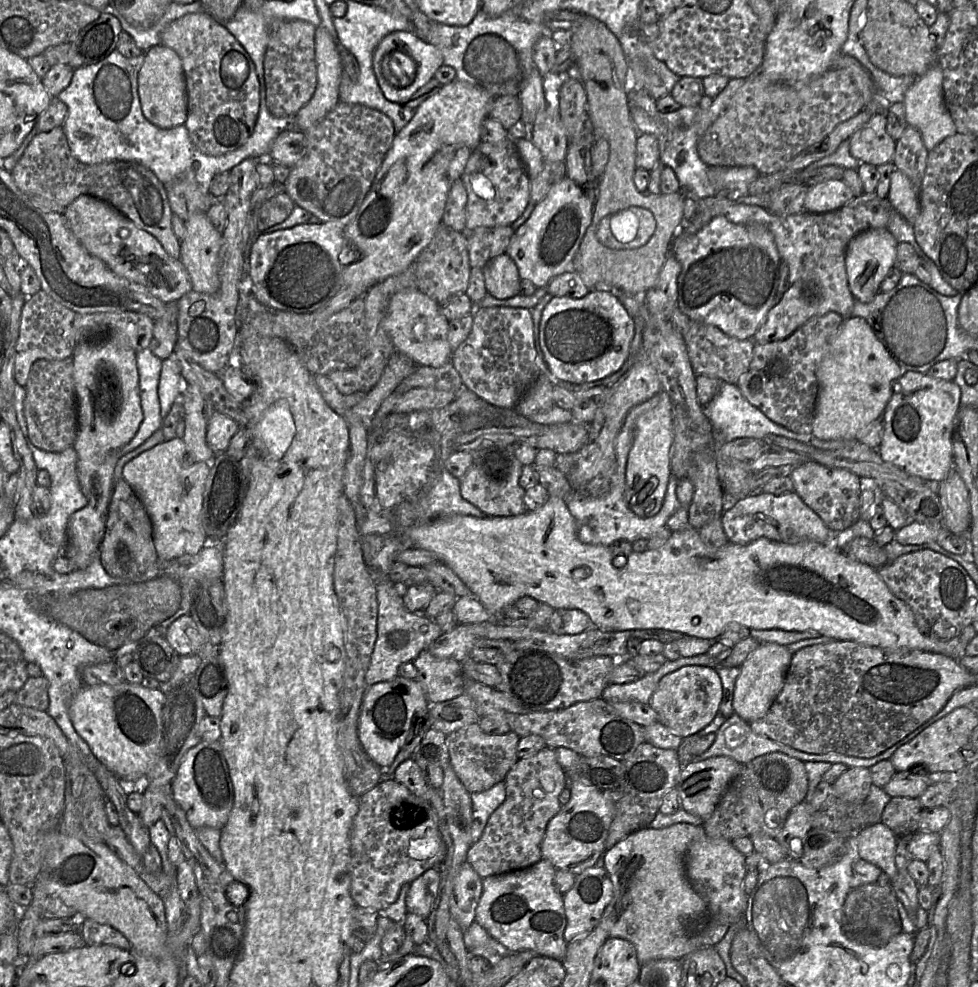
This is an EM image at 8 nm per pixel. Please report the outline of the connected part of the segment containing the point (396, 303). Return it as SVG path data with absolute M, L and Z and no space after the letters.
M417 288L406 289L392 296L386 310L383 326L395 351L407 355L418 366L441 367L452 359L454 351L448 342L449 320L442 314L440 304Z

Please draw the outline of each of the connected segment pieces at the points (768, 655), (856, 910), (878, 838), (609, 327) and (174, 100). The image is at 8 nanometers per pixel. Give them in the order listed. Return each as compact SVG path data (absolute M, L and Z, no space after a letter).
M760 643L757 649L741 665L733 698L735 714L747 723L763 718L775 698L781 692L793 653L787 646L776 643Z
M873 883L852 889L841 910L841 926L845 935L869 936L870 942L863 945L873 947L886 945L893 936L903 932L898 898L892 887Z
M879 822L861 828L851 837L855 838L859 856L864 861L878 866L890 878L893 877L898 868L895 861L898 836Z
M591 290L582 298L553 297L539 324L539 343L544 362L560 380L593 382L618 372L634 360L632 341L635 321L614 291Z
M157 45L145 52L144 63L138 75L138 94L145 118L162 129L185 125L187 119L187 88L182 61L177 53Z

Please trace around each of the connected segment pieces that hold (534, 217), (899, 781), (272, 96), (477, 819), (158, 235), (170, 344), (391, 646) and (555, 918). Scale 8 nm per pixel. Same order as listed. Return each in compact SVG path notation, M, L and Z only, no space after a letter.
M568 177L555 183L547 195L535 204L529 219L513 234L506 254L517 266L521 279L545 289L556 276L572 270L583 236L591 224L595 198Z
M918 767L897 772L889 782L883 786L890 797L919 798L919 796L933 783L935 775L919 773Z
M303 20L269 21L270 36L264 56L266 104L275 117L295 116L311 99L317 85L315 30Z
M505 780L497 783L486 791L471 794L473 809L473 823L471 828L472 844L476 843L481 838L489 817L503 804L505 799Z
M61 126L48 132L38 133L30 142L22 157L10 172L16 186L28 197L39 195L57 202L67 208L80 195L90 195L109 202L137 227L145 230L163 246L165 251L173 258L180 259L180 240L172 230L172 215L165 186L145 166L124 160L113 160L98 164L84 164L77 160L70 152L66 135Z
M176 302L166 304L164 314L154 320L153 337L149 348L159 359L174 356L178 339L178 307Z
M375 580L375 587L378 601L377 639L365 675L368 686L395 678L400 665L413 662L420 652L444 633L431 618L406 610L403 598L397 594L391 581Z
M546 859L514 872L482 879L483 891L479 900L475 921L510 952L534 951L538 956L563 961L567 952L564 931L567 925L563 895L554 884L556 868Z

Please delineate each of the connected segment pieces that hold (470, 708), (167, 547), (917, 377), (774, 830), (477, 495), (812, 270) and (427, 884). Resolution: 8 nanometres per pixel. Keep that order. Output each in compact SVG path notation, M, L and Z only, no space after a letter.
M464 692L445 702L432 704L428 711L430 728L443 732L446 736L480 719L475 704Z
M182 438L163 441L140 453L123 467L123 478L143 503L152 523L158 559L196 554L208 544L201 523L203 492L210 463L196 460Z
M905 371L904 374L898 378L893 385L893 394L889 400L885 411L882 415L884 421L884 433L878 448L878 453L880 457L888 463L891 463L899 468L901 468L906 473L916 476L922 480L927 480L931 483L938 483L935 492L939 494L939 485L943 482L948 475L951 473L954 467L954 458L953 458L953 434L955 431L957 418L961 410L961 389L955 381L946 381L942 379L936 379L931 377L928 373L920 373L913 371Z
M772 752L742 764L736 777L731 781L712 814L703 824L704 833L712 839L733 841L740 837L765 834L776 839L789 813L801 802L807 793L808 779L804 763L784 753Z
M510 445L480 446L471 453L472 465L459 479L462 497L488 516L512 517L525 513L526 509L523 503L525 489L519 484L524 466L515 457Z
M876 193L855 197L840 212L808 213L800 212L795 215L777 216L769 210L755 205L735 203L737 198L723 198L709 208L697 212L688 222L683 223L680 234L692 235L718 216L727 218L730 222L742 225L757 225L765 227L773 235L781 260L788 264L790 271L790 288L781 300L769 311L765 322L753 337L754 344L767 344L784 340L794 333L800 326L815 316L828 312L836 312L844 319L849 318L854 308L855 298L851 293L846 272L846 251L849 242L858 234L878 228L887 228L891 214L898 213L887 198L880 198Z
M433 868L409 883L406 895L407 912L426 919L439 896L441 881L442 873L438 868Z

